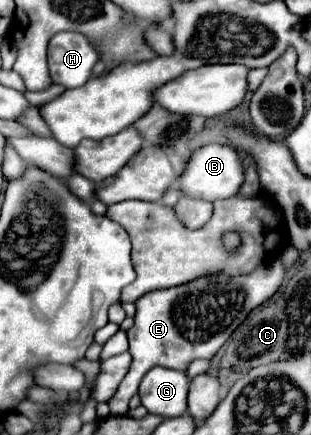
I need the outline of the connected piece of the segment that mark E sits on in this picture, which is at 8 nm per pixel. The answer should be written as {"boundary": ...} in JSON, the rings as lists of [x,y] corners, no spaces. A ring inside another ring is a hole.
{"boundary":[[[277,254],[269,264],[259,266],[255,272],[247,276],[209,276],[183,286],[155,290],[141,296],[135,302],[135,324],[127,330],[129,354],[133,356],[133,362],[115,396],[109,400],[111,414],[127,414],[131,396],[137,394],[143,374],[151,368],[163,366],[173,370],[187,370],[187,366],[195,358],[213,358],[217,350],[231,338],[233,330],[237,330],[245,322],[249,312],[265,304],[265,300],[271,300],[273,294],[281,290],[283,280],[285,272],[281,264],[281,254]]]}

